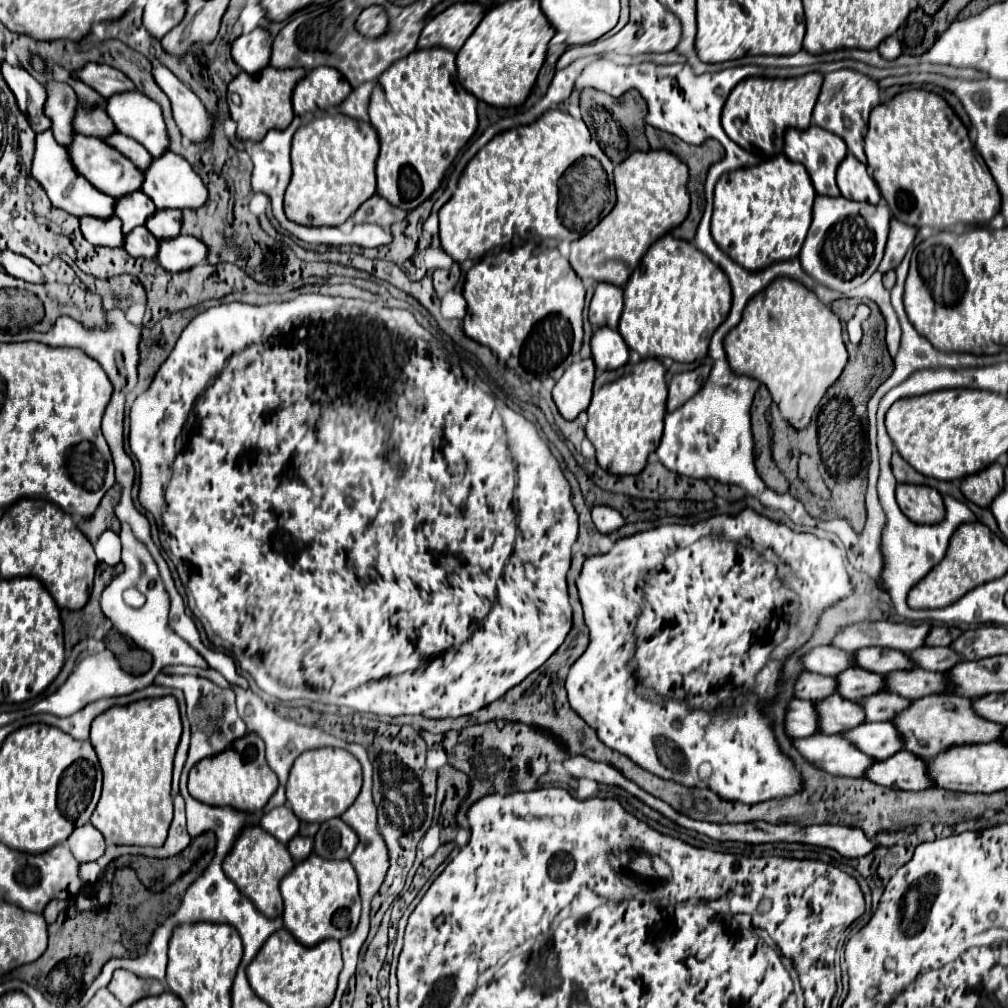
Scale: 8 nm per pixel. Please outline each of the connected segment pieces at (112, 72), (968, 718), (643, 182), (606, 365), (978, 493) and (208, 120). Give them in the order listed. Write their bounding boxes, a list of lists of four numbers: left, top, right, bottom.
[[72,62,134,98],[892,694,1004,758],[570,150,690,288],[592,328,630,370],[960,464,1004,508],[152,66,212,142]]

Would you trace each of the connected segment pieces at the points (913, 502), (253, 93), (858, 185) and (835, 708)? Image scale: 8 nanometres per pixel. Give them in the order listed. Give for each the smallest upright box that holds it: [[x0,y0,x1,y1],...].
[[896,484,944,524],[226,68,306,142],[836,154,880,204],[814,696,864,734]]

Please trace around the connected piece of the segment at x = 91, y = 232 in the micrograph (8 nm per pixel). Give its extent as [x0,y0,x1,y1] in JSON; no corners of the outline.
[80,216,122,248]

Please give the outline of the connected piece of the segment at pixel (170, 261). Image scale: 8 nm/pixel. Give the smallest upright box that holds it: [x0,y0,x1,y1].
[156,234,208,272]

